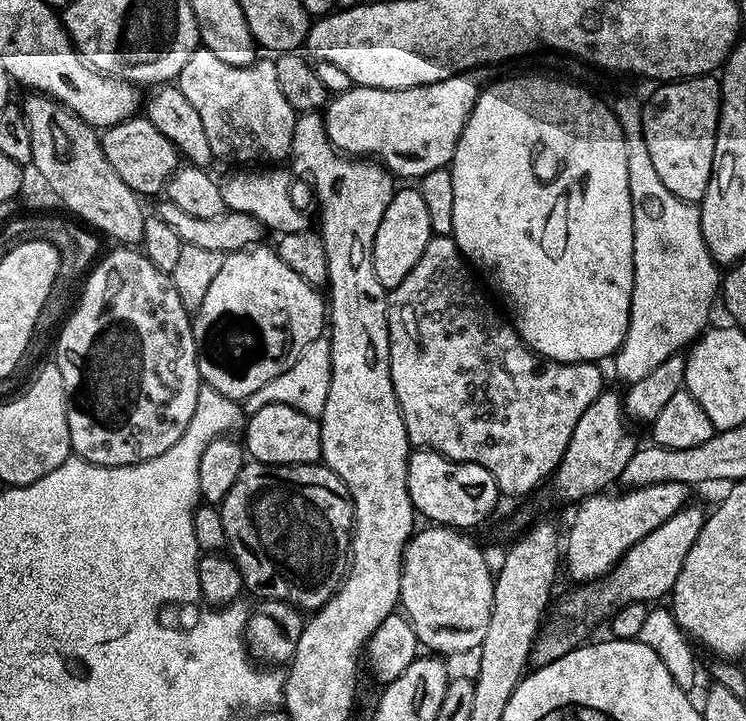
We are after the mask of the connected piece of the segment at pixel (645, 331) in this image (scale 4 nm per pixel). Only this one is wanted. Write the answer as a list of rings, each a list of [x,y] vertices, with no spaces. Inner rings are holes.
[[[624,96],[614,104],[614,111],[626,138],[626,178],[630,178],[634,218],[634,290],[630,322],[624,345],[617,350],[614,363],[623,383],[630,385],[638,382],[638,378],[646,378],[654,366],[662,366],[666,358],[687,349],[709,327],[708,315],[722,288],[722,272],[710,258],[710,250],[706,250],[699,207],[670,194],[654,171],[642,134],[641,101]]]

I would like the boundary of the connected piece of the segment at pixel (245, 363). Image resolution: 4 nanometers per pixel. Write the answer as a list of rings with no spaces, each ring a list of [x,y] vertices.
[[[253,246],[243,252],[229,252],[224,257],[222,267],[210,290],[206,290],[206,298],[202,298],[202,306],[194,309],[192,316],[192,333],[198,358],[198,370],[201,381],[207,387],[218,390],[218,394],[226,394],[231,400],[241,402],[254,394],[254,390],[262,390],[270,378],[278,378],[310,346],[310,342],[321,339],[326,328],[326,300],[317,289],[310,287],[271,247]]]

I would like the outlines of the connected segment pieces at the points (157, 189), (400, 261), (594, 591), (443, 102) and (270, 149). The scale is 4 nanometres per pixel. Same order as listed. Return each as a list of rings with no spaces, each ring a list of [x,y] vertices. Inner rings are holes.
[[[137,114],[131,120],[103,129],[100,145],[106,162],[114,166],[118,178],[122,178],[122,182],[126,182],[126,186],[130,186],[130,190],[134,190],[141,198],[160,196],[165,191],[167,181],[182,164],[180,151],[174,142],[170,142],[166,134],[160,133],[158,126],[154,126],[154,122],[150,122],[144,114]]]
[[[397,187],[390,198],[390,206],[386,206],[386,214],[382,214],[382,222],[378,222],[378,234],[374,234],[374,274],[378,274],[378,282],[382,282],[385,290],[391,290],[418,266],[418,258],[422,258],[422,250],[426,250],[426,242],[432,240],[430,213],[426,210],[426,201],[422,199],[419,187]]]
[[[692,507],[679,508],[669,520],[662,522],[662,526],[658,526],[658,530],[650,530],[650,534],[646,534],[646,538],[642,538],[642,542],[630,546],[630,550],[626,550],[624,557],[599,580],[589,580],[581,583],[579,586],[573,587],[576,588],[573,592],[566,593],[561,598],[560,605],[556,608],[556,617],[552,621],[549,619],[546,627],[537,635],[536,642],[532,646],[531,663],[539,666],[562,658],[587,637],[584,635],[587,634],[588,627],[591,624],[596,624],[599,620],[604,619],[604,621],[607,621],[622,606],[663,601],[660,599],[663,596],[665,599],[671,593],[674,582],[678,582],[678,573],[682,571],[682,562],[686,562],[686,554],[690,554],[690,546],[694,546],[694,538],[698,538],[706,519],[705,509]]]
[[[484,70],[459,72],[456,76],[442,78],[442,82],[409,88],[375,88],[358,84],[345,92],[335,93],[322,112],[328,141],[345,156],[375,160],[396,178],[419,178],[430,174],[430,170],[449,167],[458,138],[462,138],[462,130],[470,118],[470,110],[474,110],[474,102],[478,102],[480,92],[489,83],[490,76],[486,73]]]
[[[197,46],[190,54],[186,66],[182,66],[178,77],[178,86],[186,99],[194,105],[194,111],[206,129],[206,139],[210,141],[210,150],[217,161],[229,160],[232,166],[256,166],[261,162],[284,162],[292,155],[294,126],[298,113],[278,87],[278,70],[275,59],[257,59],[254,64],[230,66],[230,62],[221,62],[211,50]]]

